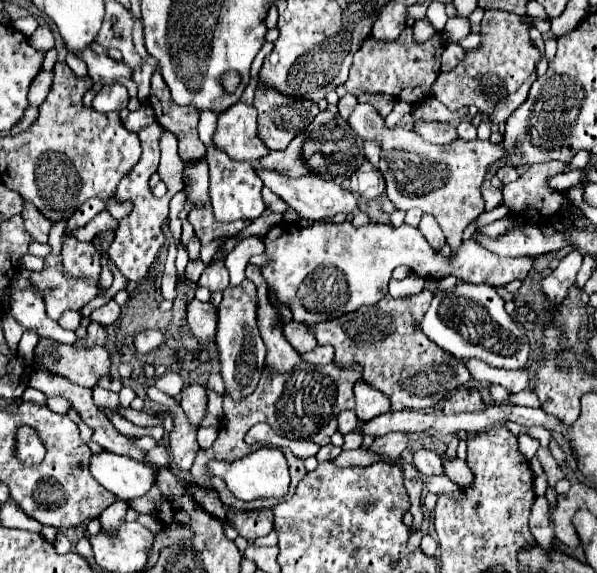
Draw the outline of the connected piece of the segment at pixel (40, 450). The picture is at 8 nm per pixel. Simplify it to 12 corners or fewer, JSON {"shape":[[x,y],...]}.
{"shape":[[32,426],[16,432],[16,458],[38,466],[46,446]]}

